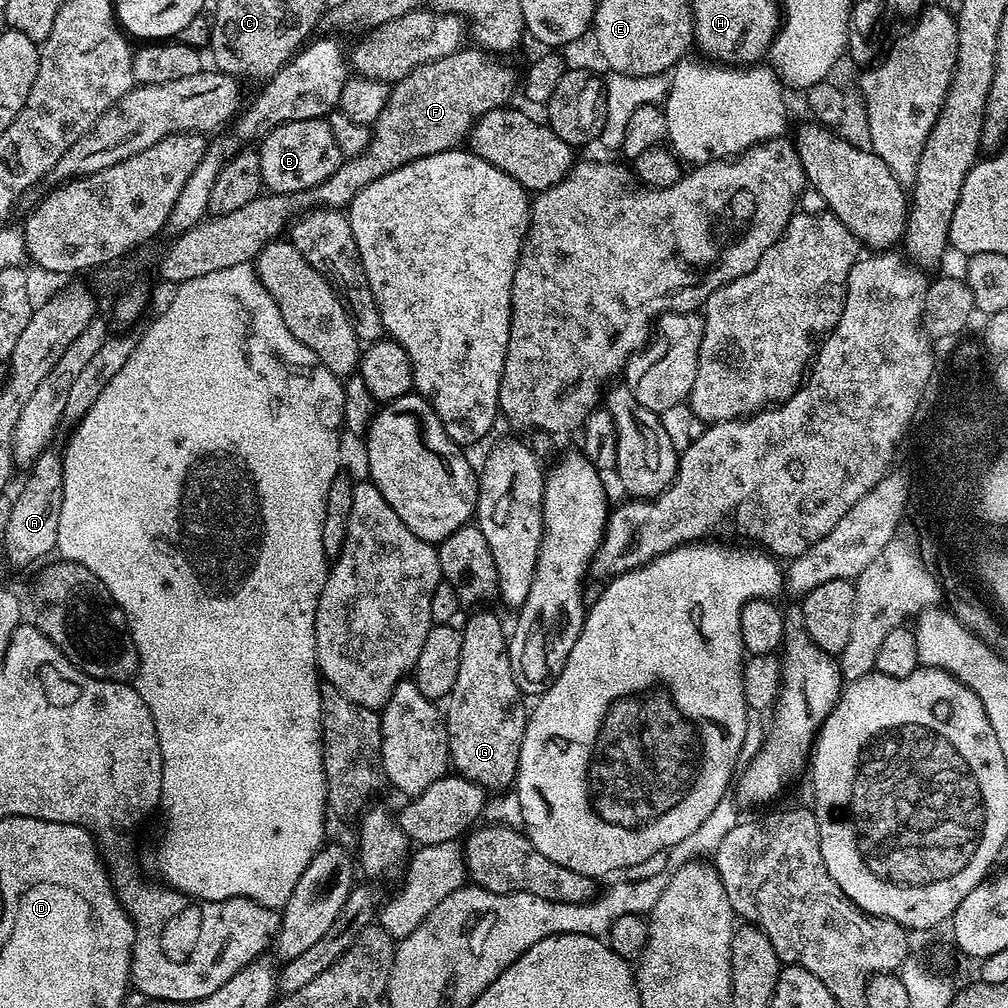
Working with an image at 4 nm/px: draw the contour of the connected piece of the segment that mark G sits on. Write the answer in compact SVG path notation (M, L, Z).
M476 610L460 628L462 658L458 678L446 697L448 758L459 775L492 794L513 787L518 770L524 727L528 721L526 704L515 684L508 657L508 636L504 624L492 612Z

